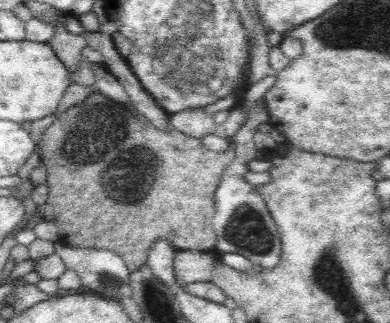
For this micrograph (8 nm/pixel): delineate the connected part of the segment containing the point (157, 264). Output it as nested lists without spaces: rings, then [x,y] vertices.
[[[156,240],[148,252],[148,264],[159,282],[171,288],[177,286],[174,259],[177,248],[168,240]]]

